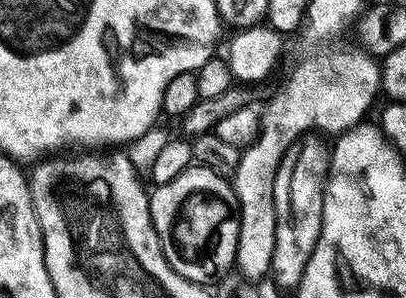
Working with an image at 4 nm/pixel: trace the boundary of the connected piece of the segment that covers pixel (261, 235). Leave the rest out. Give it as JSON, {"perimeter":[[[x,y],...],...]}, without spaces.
{"perimeter":[[[356,46],[353,47],[348,50],[334,48],[331,52],[318,52],[311,60],[302,61],[293,70],[286,86],[267,102],[266,109],[261,109],[261,129],[258,137],[242,152],[238,169],[234,171],[232,177],[234,192],[238,195],[242,214],[236,272],[242,275],[243,281],[261,282],[260,280],[270,276],[272,250],[276,246],[274,183],[278,167],[284,154],[290,149],[290,145],[311,130],[322,130],[318,128],[327,128],[328,131],[334,132],[333,134],[341,134],[347,132],[349,128],[355,128],[357,124],[361,124],[367,119],[366,111],[373,106],[374,99],[380,96],[382,74],[379,61],[369,52],[364,52]]]}

